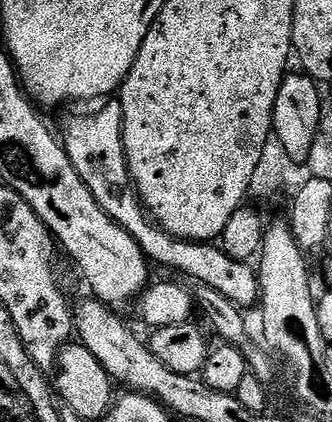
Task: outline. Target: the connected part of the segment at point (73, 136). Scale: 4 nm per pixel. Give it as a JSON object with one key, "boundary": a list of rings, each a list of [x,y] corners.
{"boundary":[[[108,99],[97,113],[89,117],[76,117],[64,125],[62,144],[74,171],[82,175],[82,183],[90,187],[90,195],[98,199],[98,207],[122,227],[142,247],[144,256],[153,266],[161,265],[164,269],[173,269],[197,285],[214,287],[222,291],[226,299],[241,307],[255,306],[260,299],[260,279],[257,270],[249,262],[239,261],[226,255],[216,243],[193,243],[171,237],[162,226],[153,221],[136,193],[136,185],[128,170],[128,160],[124,150],[124,120],[119,100]]]}

